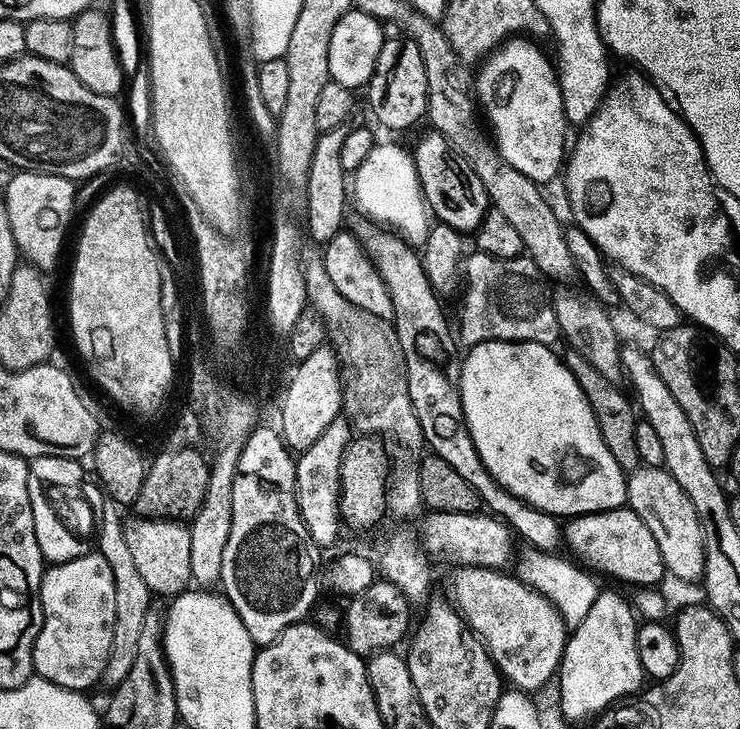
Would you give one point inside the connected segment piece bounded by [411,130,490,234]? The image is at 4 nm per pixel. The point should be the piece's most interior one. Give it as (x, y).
(456, 196)

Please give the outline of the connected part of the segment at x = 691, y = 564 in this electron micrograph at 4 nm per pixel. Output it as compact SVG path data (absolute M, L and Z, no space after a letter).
M639 467L627 477L627 507L632 508L646 522L650 534L654 534L654 542L658 542L658 550L664 559L664 567L680 580L699 581L704 574L704 535L698 522L698 514L678 482L664 467Z

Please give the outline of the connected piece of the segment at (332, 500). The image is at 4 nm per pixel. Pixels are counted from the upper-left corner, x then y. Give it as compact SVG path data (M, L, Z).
M338 418L322 430L318 442L299 453L296 460L296 505L302 514L302 522L316 543L317 549L324 550L336 540L342 527L340 514L340 464L344 452L354 439L354 429L347 419Z

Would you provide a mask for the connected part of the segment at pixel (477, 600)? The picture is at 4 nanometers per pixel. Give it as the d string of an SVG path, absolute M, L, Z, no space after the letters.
M457 567L452 576L451 603L459 612L465 625L484 644L484 650L491 656L501 677L513 689L525 694L536 694L536 691L557 675L560 660L564 657L566 625L555 607L540 592L534 592L526 584L511 575L490 568Z

